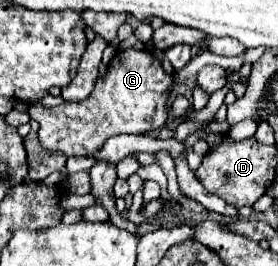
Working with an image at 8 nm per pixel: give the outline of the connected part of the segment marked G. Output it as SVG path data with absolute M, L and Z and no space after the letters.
M147 49L117 51L111 59L107 75L97 79L95 91L79 103L63 103L57 107L29 105L27 113L39 123L39 143L47 151L63 151L67 157L97 153L103 143L119 133L143 135L161 129L167 121L169 95L173 89L173 75L165 73L161 61Z

